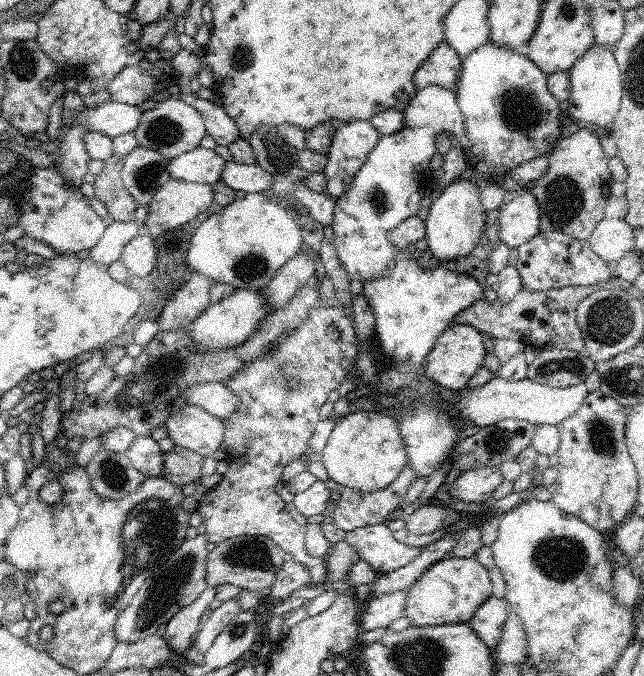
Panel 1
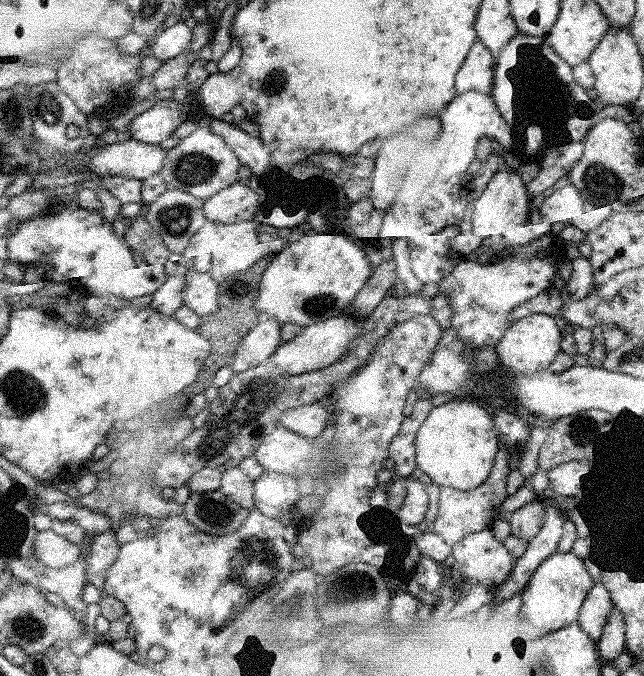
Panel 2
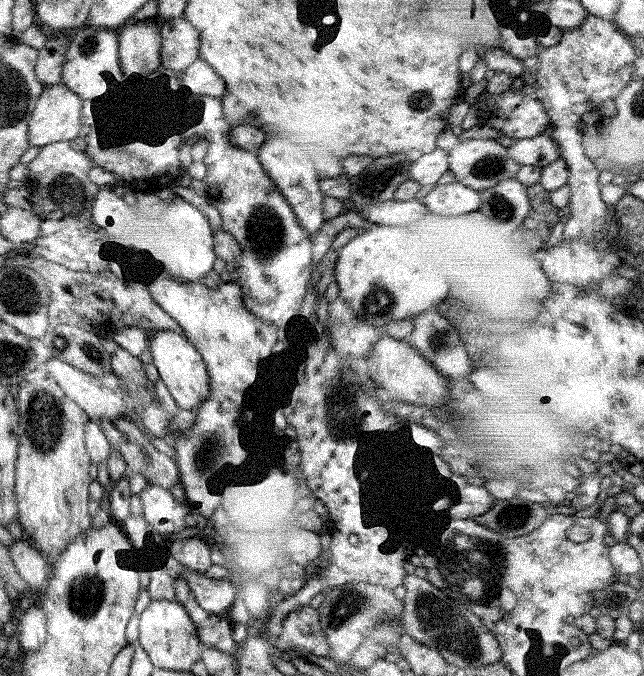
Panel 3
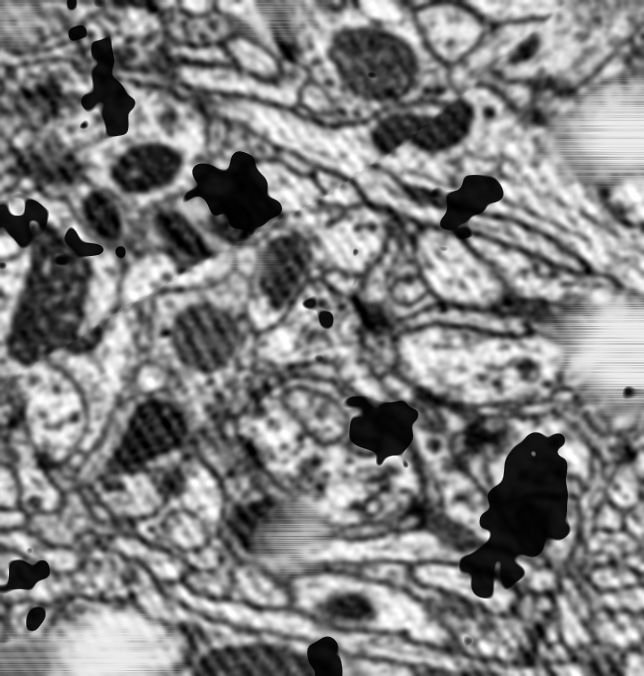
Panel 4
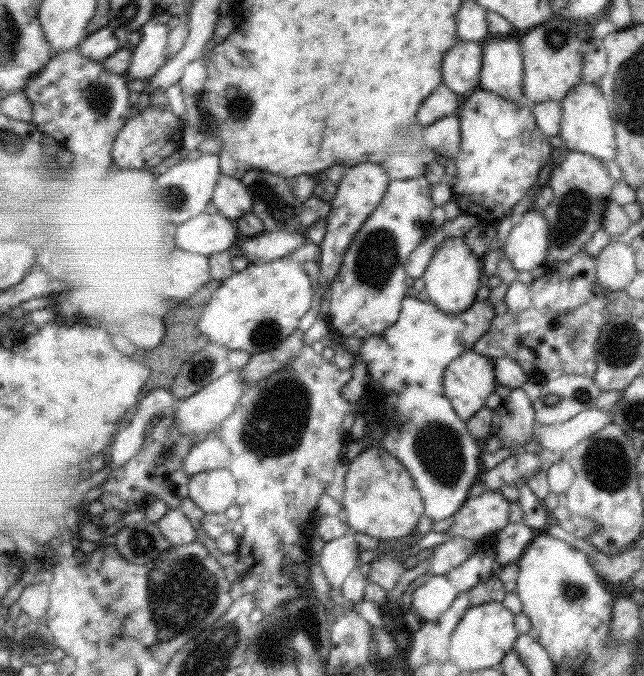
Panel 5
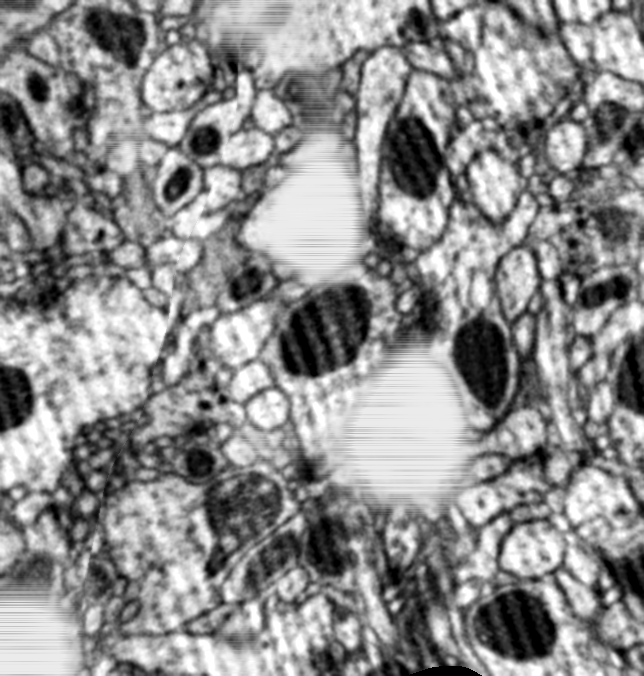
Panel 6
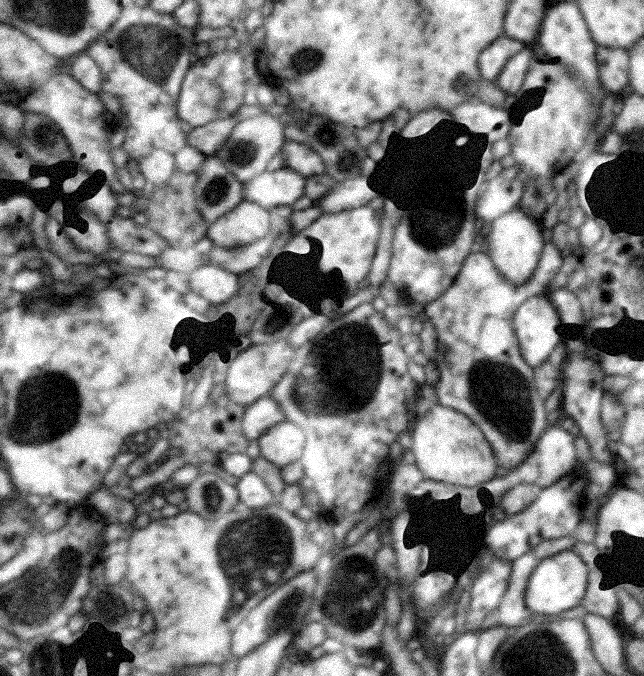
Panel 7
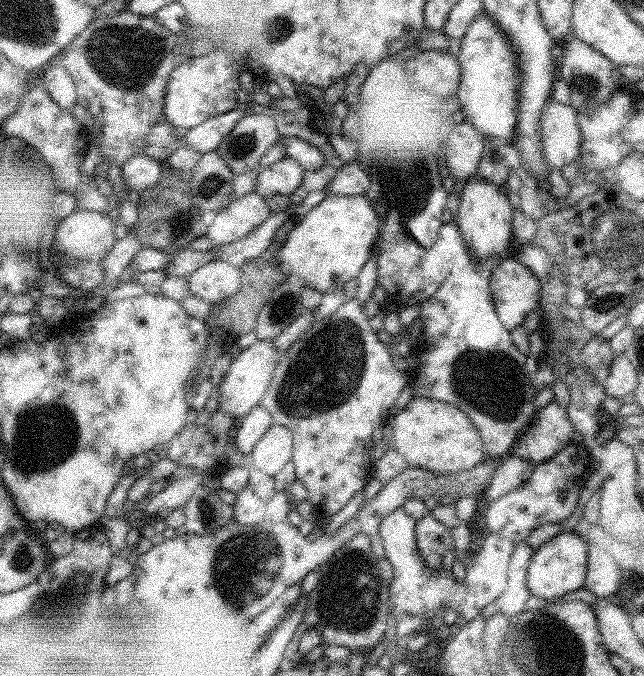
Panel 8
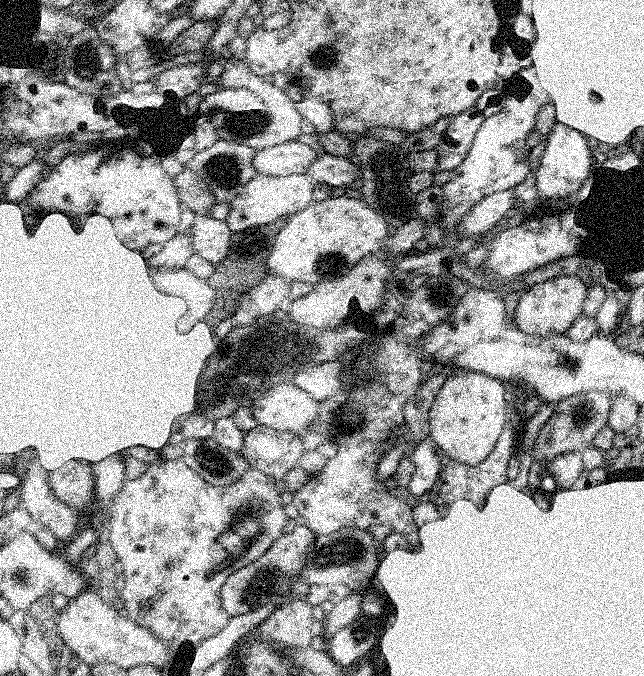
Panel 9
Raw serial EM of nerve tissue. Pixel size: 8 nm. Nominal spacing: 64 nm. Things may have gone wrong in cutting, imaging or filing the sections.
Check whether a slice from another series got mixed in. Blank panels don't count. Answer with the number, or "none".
4

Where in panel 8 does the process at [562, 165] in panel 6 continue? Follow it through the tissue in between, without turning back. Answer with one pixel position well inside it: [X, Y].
[561, 138]

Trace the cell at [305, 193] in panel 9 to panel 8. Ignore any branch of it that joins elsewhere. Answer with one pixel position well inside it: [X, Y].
[237, 219]

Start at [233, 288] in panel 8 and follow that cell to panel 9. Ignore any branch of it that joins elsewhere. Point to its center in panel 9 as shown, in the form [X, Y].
[210, 238]

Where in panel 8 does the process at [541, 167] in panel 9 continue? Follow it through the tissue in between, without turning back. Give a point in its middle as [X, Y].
[484, 215]

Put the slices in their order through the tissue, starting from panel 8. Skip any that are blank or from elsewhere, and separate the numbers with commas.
8, 7, 6, 5, 3, 1, 2, 9

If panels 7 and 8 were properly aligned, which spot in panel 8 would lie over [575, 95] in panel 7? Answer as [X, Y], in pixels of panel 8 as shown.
[518, 45]

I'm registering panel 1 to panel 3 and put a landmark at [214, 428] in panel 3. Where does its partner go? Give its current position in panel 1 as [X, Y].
[422, 399]

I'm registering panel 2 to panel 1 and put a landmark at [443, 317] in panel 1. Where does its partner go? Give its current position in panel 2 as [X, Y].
[515, 307]

